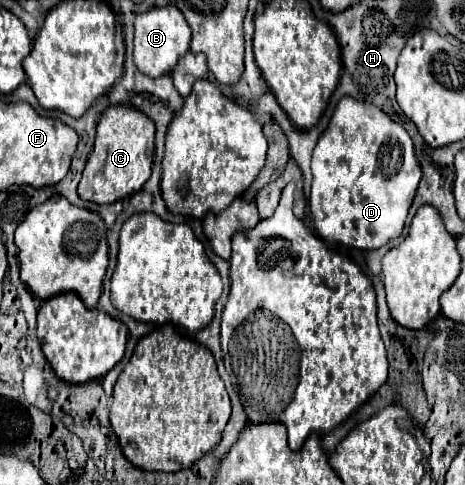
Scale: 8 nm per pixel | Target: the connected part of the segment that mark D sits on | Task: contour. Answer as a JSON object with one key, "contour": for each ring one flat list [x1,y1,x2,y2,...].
{"contour":[[342,97,338,101,328,129,316,143,312,155,312,173,314,179,310,191,310,213,316,233,324,241,336,241,366,251,378,249,390,239,402,235,414,193,422,177,422,169,414,155,412,137,406,133,406,129,392,121,376,105,368,105,352,97]]}

